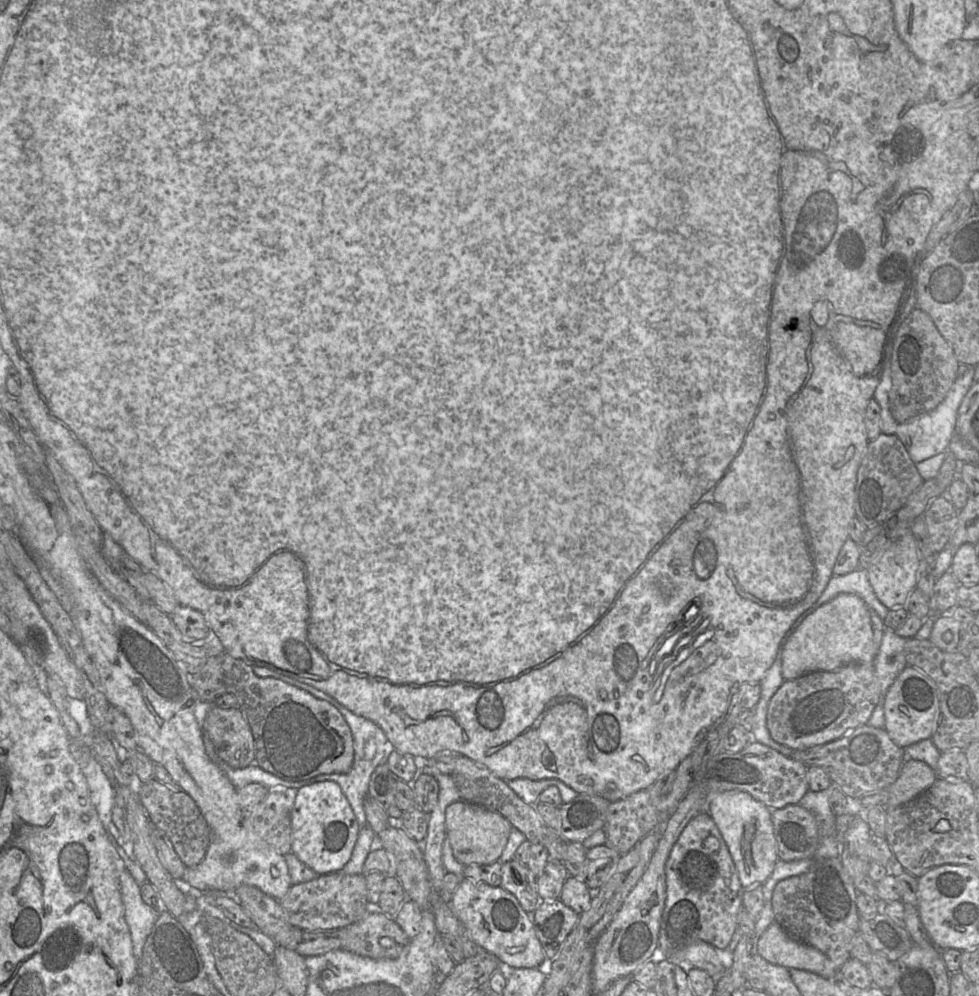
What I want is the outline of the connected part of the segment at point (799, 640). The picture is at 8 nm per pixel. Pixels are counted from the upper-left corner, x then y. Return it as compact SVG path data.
M840 594L807 616L789 638L782 653L782 676L784 680L792 680L813 671L834 671L851 664L873 664L877 653L869 608L854 594Z

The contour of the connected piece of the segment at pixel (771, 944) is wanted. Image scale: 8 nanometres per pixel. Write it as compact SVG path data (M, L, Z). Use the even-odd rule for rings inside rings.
M776 922L761 935L757 949L771 964L813 972L827 979L841 979L839 969L825 954L791 938Z

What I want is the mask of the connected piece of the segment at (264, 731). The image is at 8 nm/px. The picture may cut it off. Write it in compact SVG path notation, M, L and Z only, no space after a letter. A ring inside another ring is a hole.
M228 653L209 658L198 672L190 673L189 684L202 702L214 703L223 694L237 698L254 738L255 764L264 771L282 780L298 782L322 774L347 773L351 769L354 761L352 732L342 714L329 702L280 680L258 677L249 663Z

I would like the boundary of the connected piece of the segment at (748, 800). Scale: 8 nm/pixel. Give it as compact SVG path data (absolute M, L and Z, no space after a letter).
M731 790L707 793L707 813L728 847L743 888L762 885L770 877L778 861L772 810L747 792Z

